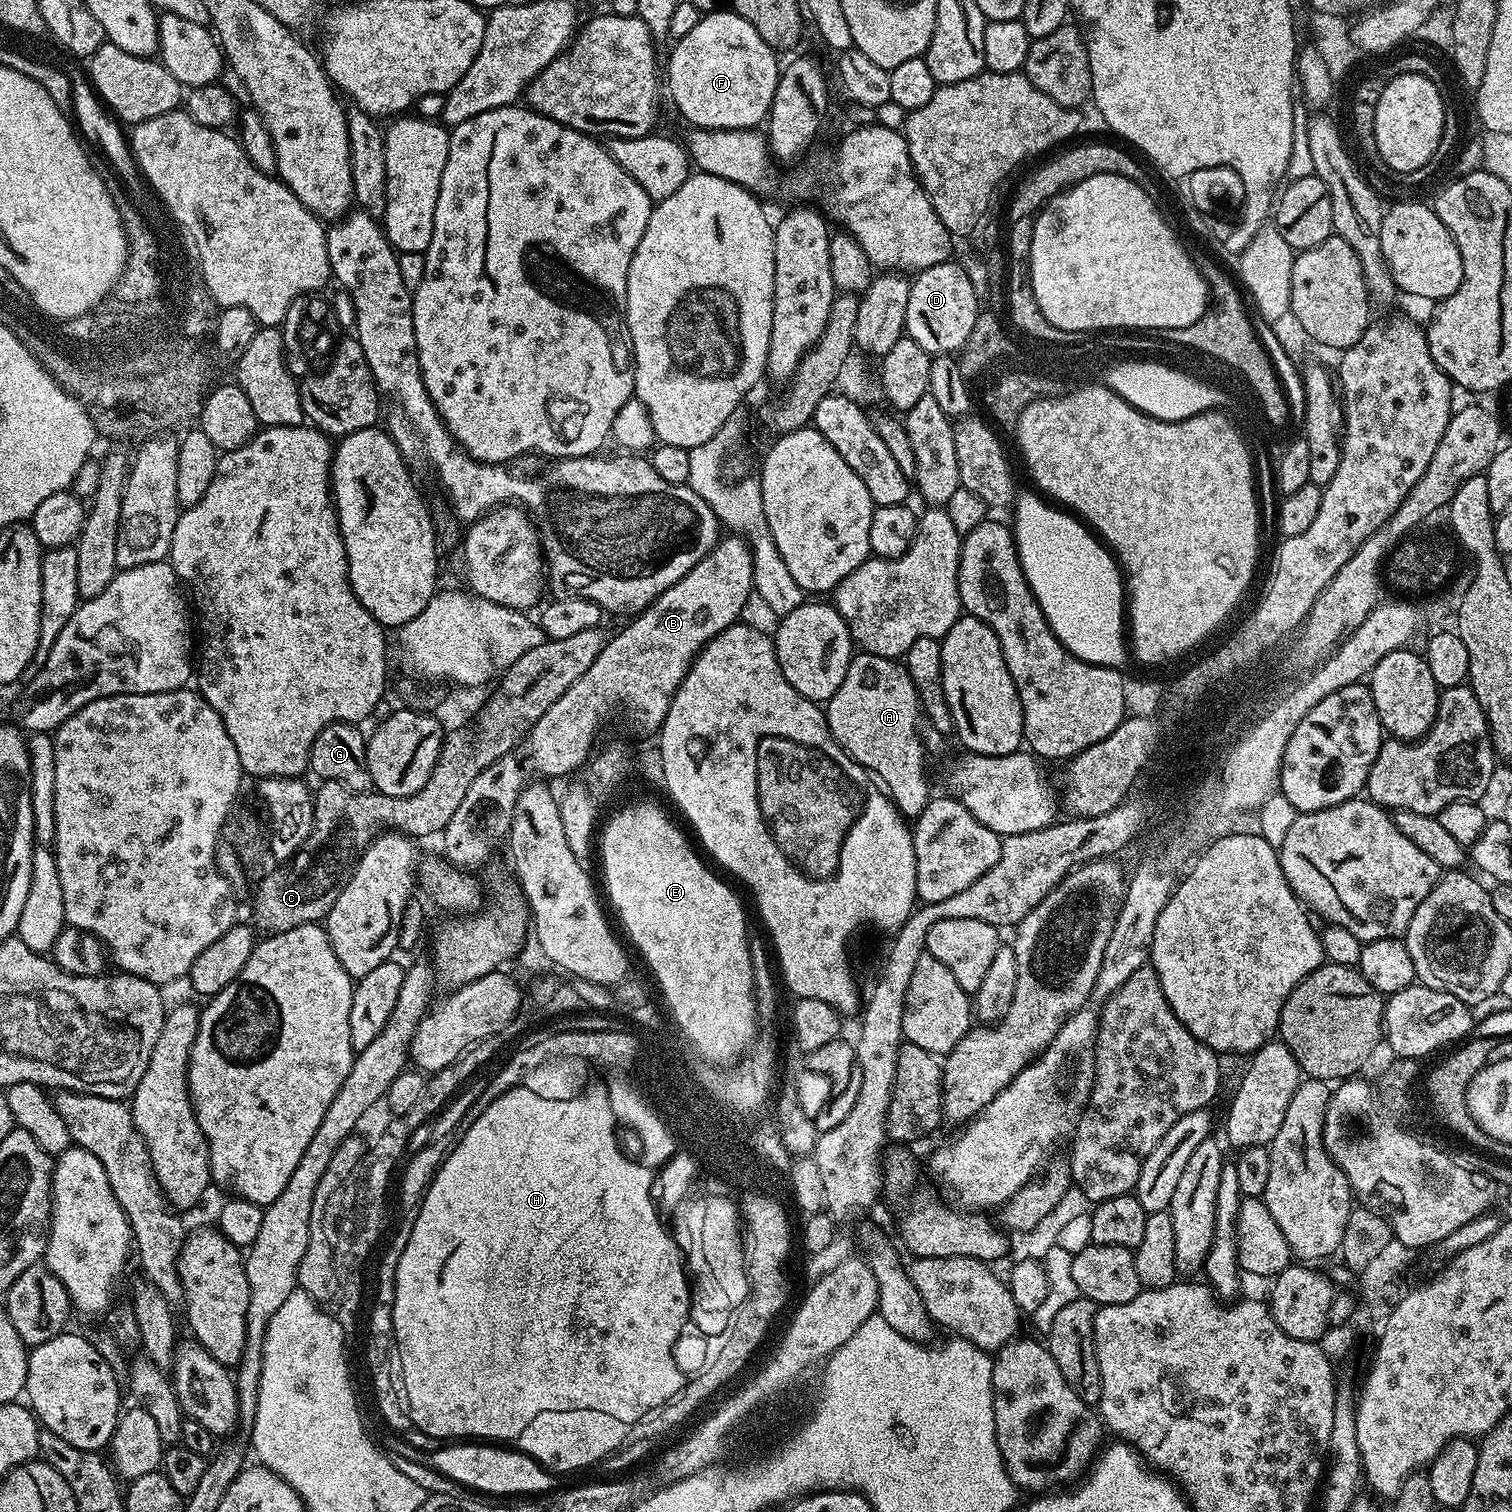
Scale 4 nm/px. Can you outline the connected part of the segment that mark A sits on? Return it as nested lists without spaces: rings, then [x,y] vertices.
[[[865,651],[853,655],[846,678],[842,678],[842,686],[838,686],[836,693],[826,702],[826,715],[828,729],[837,746],[872,773],[891,796],[900,815],[905,818],[919,816],[930,799],[928,774],[924,766],[926,751],[921,740],[922,709],[918,690],[903,663]]]

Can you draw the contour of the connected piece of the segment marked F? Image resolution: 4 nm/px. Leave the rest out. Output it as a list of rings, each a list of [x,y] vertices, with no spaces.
[[[713,10],[701,15],[698,26],[671,45],[673,48],[668,56],[668,72],[666,68],[666,92],[672,95],[677,110],[689,120],[692,128],[706,128],[713,132],[747,128],[756,130],[767,121],[782,64],[776,61],[777,49],[771,48],[762,34],[758,34],[758,30],[746,22],[746,18],[731,10],[720,11]]]

